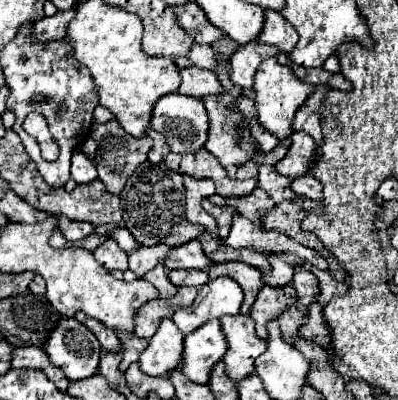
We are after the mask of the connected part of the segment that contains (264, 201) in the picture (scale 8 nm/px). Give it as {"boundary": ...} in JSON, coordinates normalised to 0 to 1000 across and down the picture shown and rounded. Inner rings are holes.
{"boundary":[[[641,473],[631,488],[621,493],[555,493],[555,488],[535,488],[525,493],[530,508],[540,513],[555,513],[555,518],[585,518],[595,523],[611,543],[631,548],[646,568],[656,568],[656,543],[666,533],[676,533],[696,508],[661,478],[661,473]]]}

